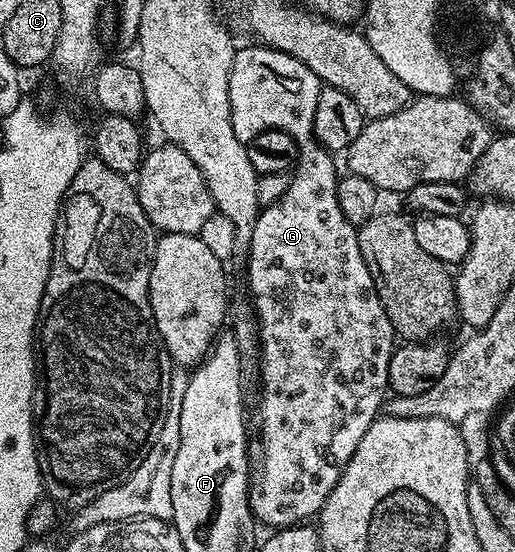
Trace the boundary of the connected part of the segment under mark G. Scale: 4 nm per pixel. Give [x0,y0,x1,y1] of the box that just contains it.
[228,45,396,529]

